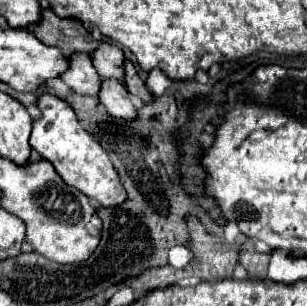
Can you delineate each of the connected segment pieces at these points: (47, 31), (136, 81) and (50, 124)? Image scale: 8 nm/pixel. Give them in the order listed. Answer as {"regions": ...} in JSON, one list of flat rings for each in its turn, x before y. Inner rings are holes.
{"regions":[[[50,9,42,11,42,23,30,27,34,35,50,47,58,47,66,57,74,53,92,53,100,47,100,39,94,39,90,31,82,27,80,21,74,19,60,19]],[[126,61,126,77,124,77,124,85,126,85,126,89,128,89,132,95,140,97,144,103,152,101,152,97,154,97,154,95,148,91,148,87,144,85,144,79,138,75,136,67,134,67,130,61]],[[42,95,38,99,38,109,42,111,42,117,34,121,34,129,30,135,30,147,46,161,50,161,56,169,56,173,64,179,64,183,76,187,90,199,98,201,102,207,116,207,126,201,124,185,108,157,108,153,98,145,98,141,82,129,82,125,76,119,76,113,72,107,54,97,54,95]]]}

